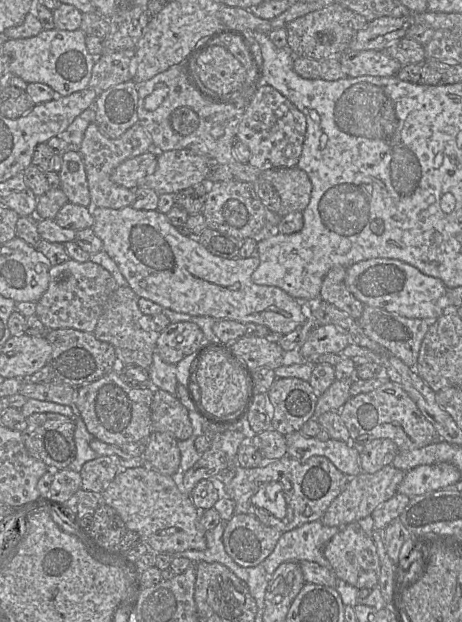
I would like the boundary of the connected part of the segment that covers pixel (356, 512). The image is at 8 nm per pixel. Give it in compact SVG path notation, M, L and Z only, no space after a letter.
M390 464L375 473L361 472L353 476L349 479L344 490L331 502L320 521L325 526L340 528L367 518L378 506L397 493L397 488L403 480L404 475L404 471Z

